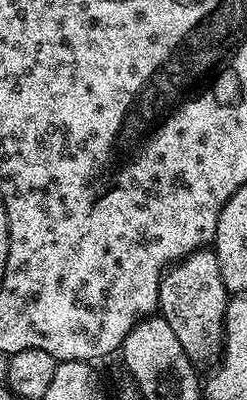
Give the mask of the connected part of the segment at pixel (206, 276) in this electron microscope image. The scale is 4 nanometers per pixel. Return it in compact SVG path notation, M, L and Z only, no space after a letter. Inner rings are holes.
M204 249L186 255L179 262L171 264L159 281L158 314L169 321L169 329L181 341L181 349L192 363L210 364L220 358L223 349L223 318L227 315L229 292L221 277L221 265L214 250Z

